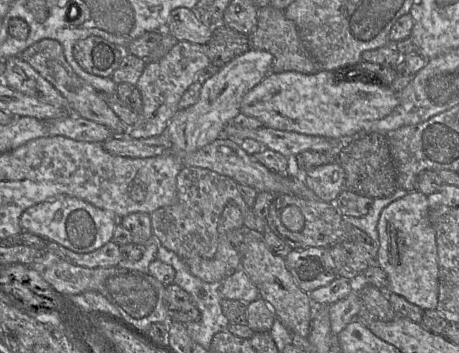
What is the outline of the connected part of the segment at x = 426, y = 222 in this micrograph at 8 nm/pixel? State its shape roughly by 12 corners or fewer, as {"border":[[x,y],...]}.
{"border":[[428,196],[381,212],[376,263],[386,293],[438,305]]}

